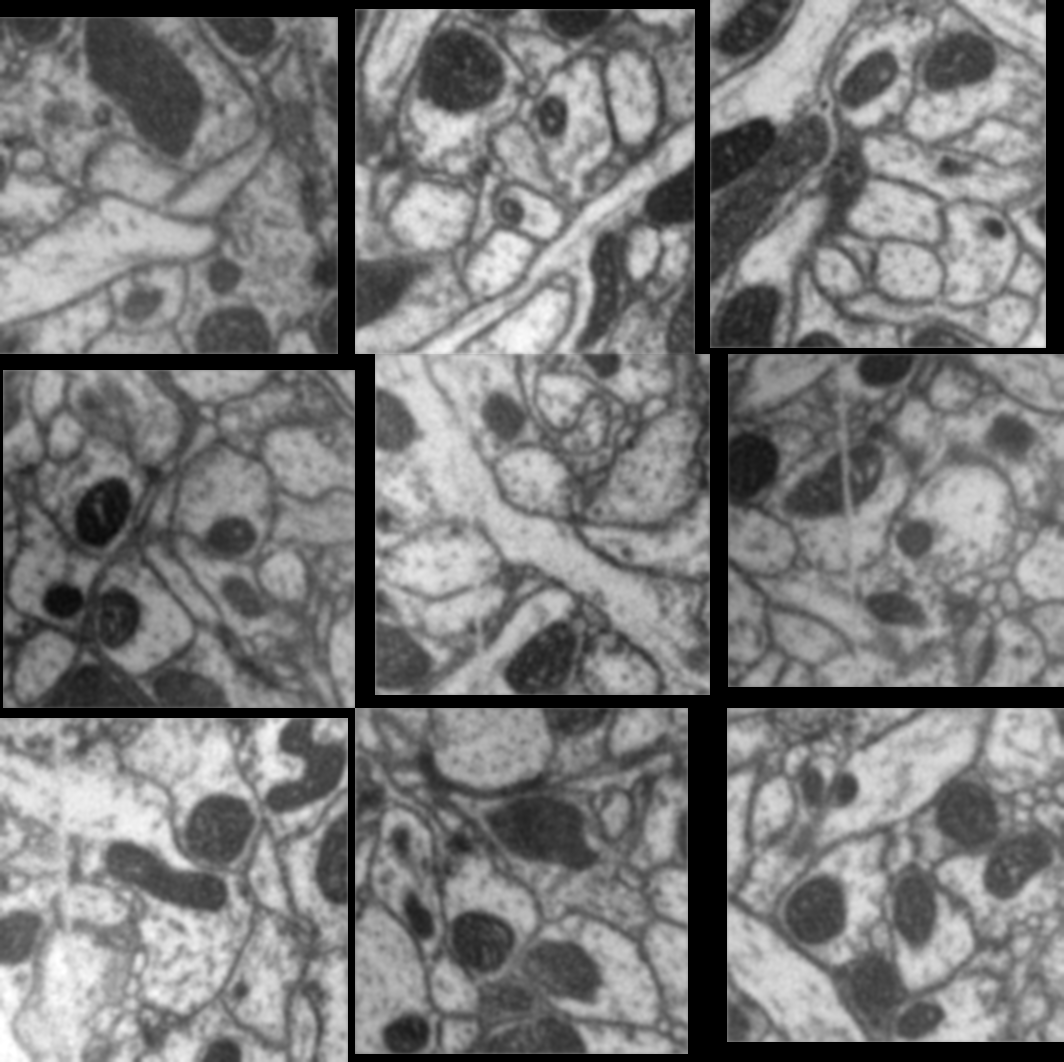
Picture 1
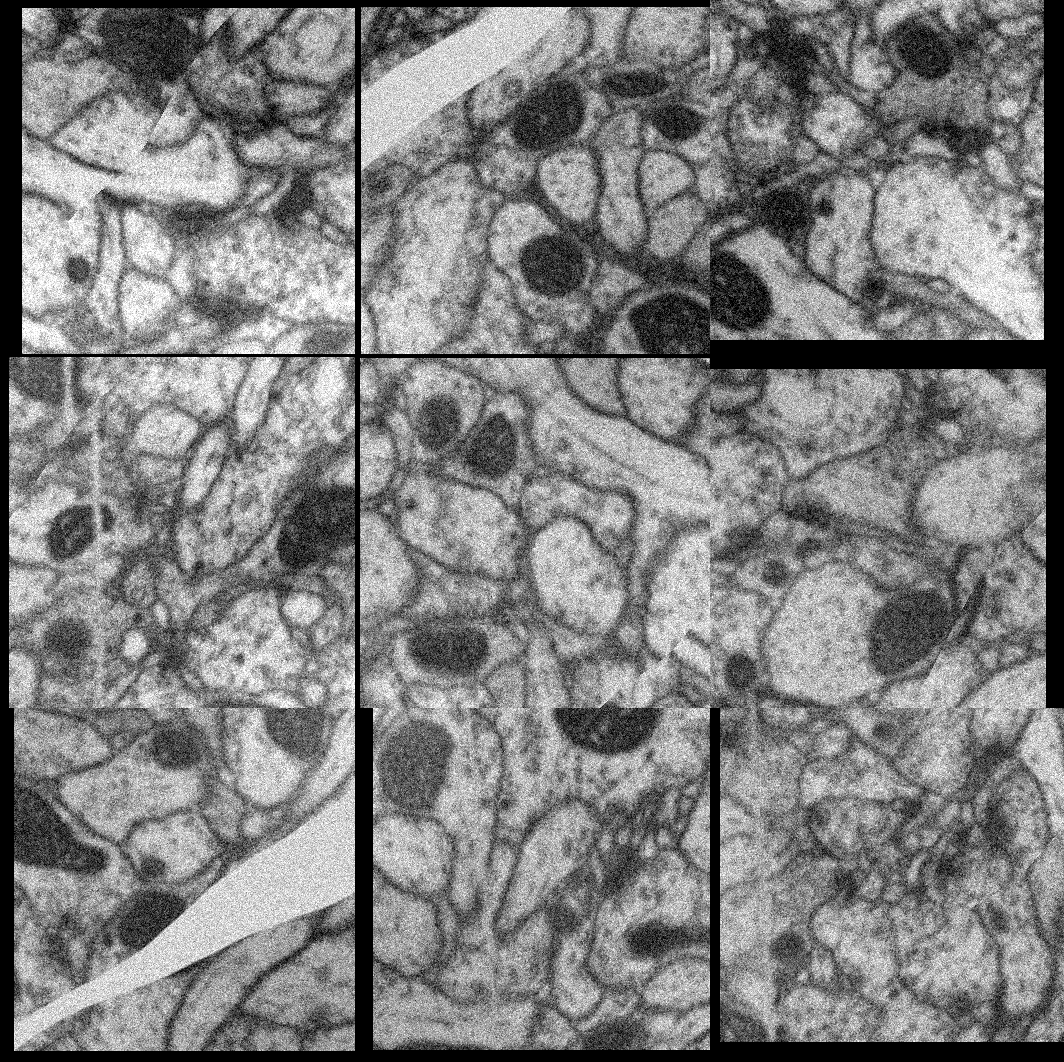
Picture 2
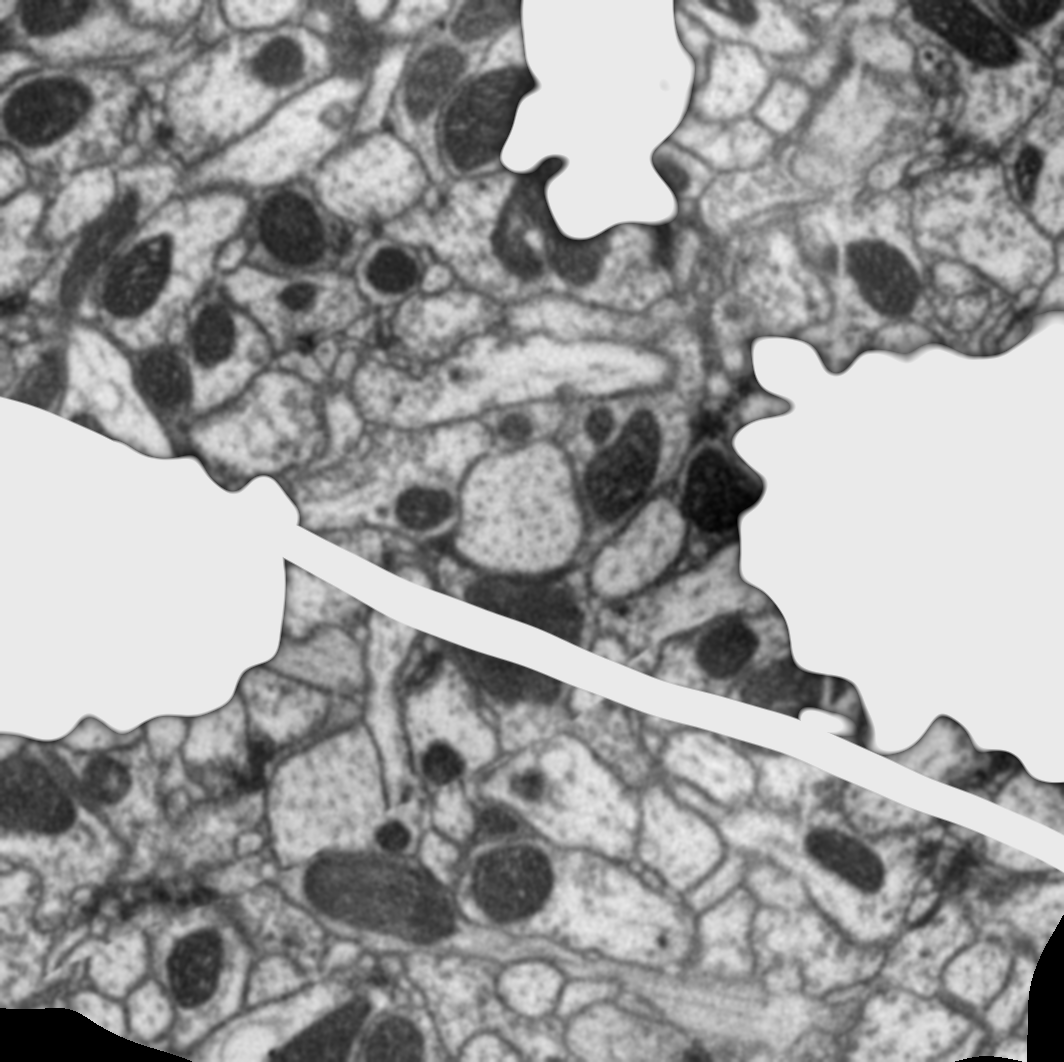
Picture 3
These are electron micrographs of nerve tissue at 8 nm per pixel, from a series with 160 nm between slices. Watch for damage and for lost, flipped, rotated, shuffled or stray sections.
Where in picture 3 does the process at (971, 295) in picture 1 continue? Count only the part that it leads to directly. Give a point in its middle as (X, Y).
(738, 79)

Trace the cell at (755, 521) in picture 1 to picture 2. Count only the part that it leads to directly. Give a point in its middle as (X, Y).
(417, 856)

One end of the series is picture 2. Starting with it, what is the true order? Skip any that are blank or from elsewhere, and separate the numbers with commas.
2, 3, 1

